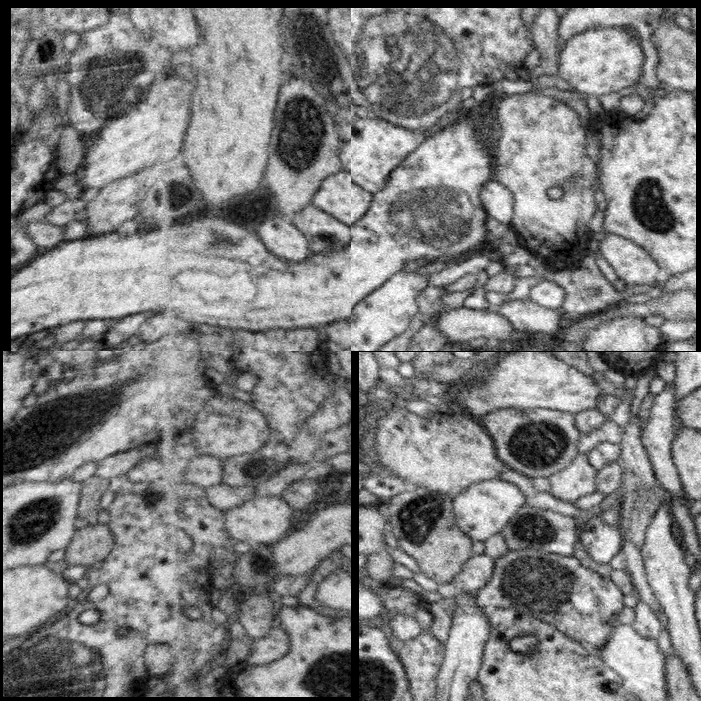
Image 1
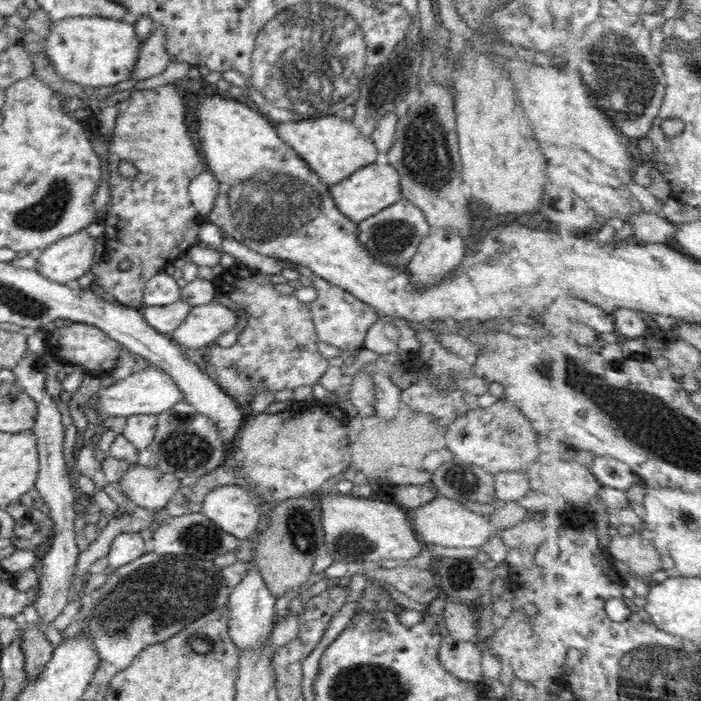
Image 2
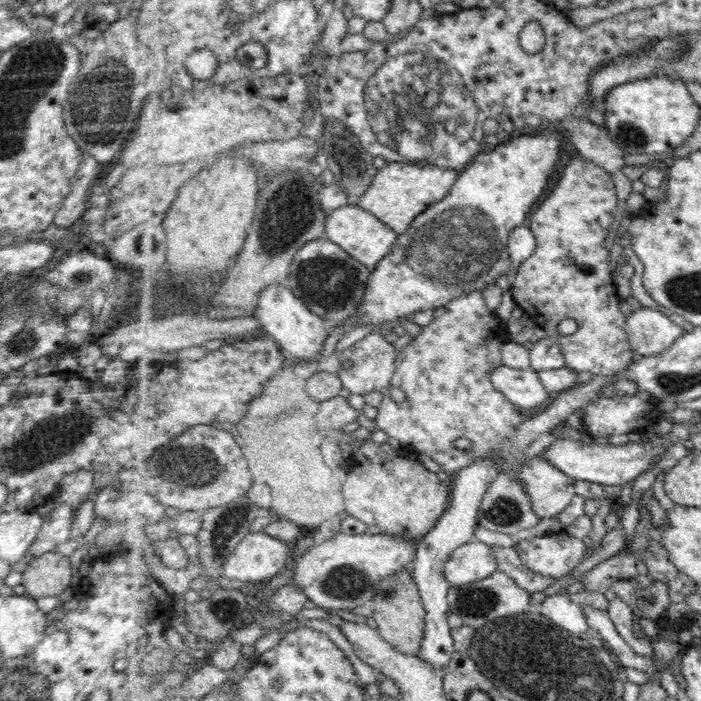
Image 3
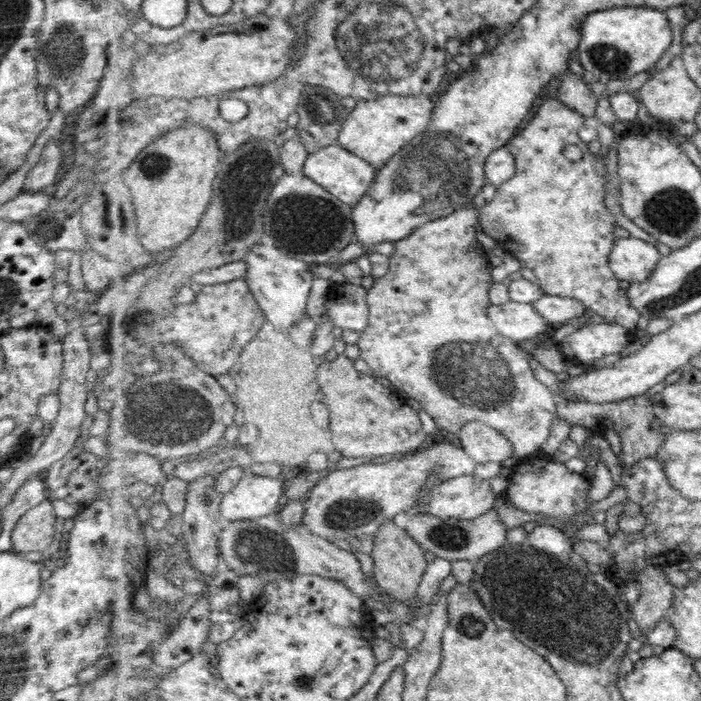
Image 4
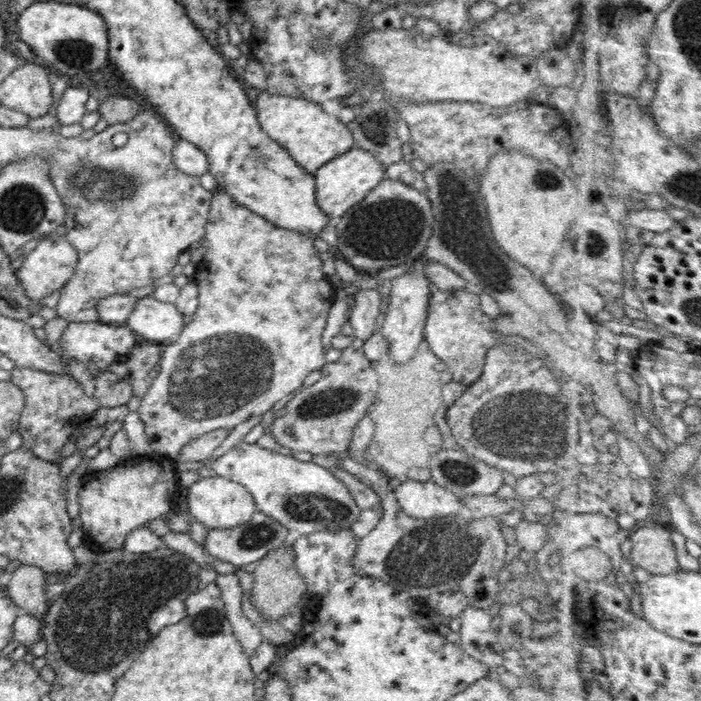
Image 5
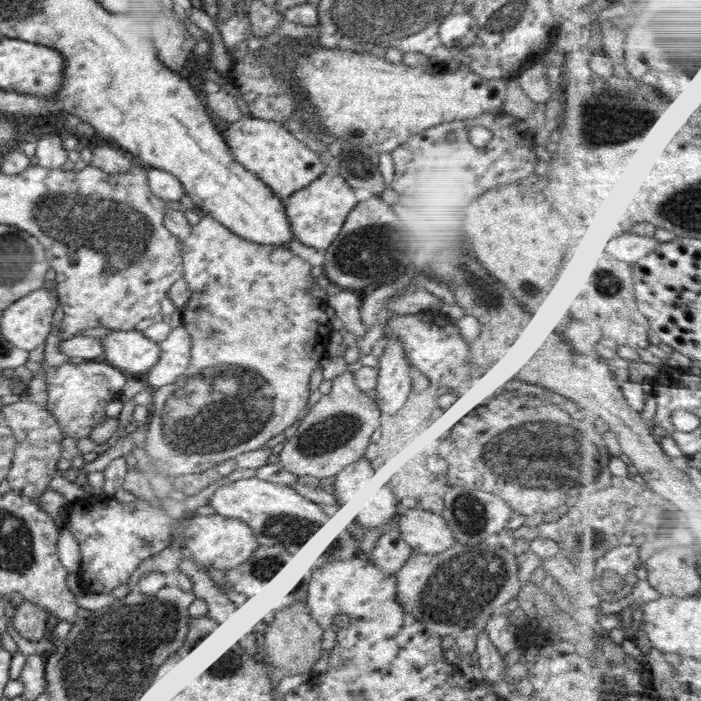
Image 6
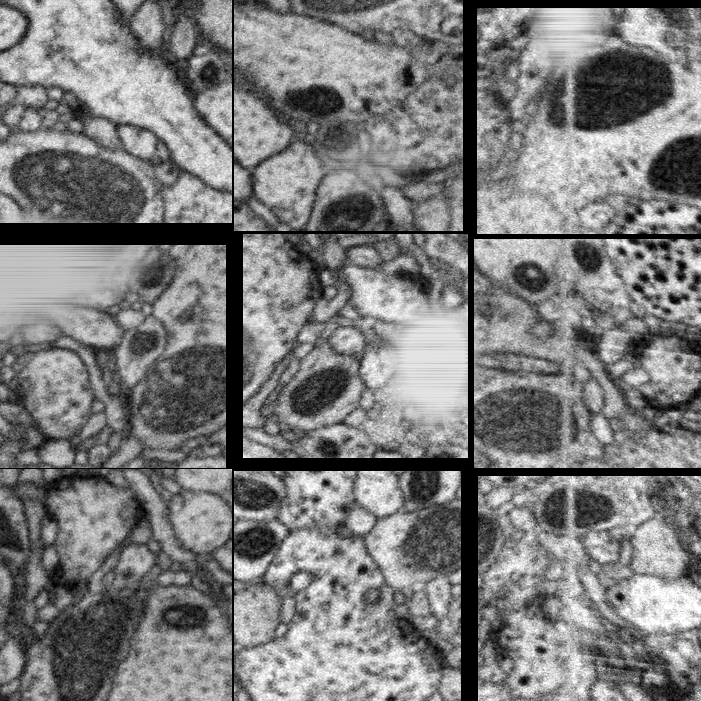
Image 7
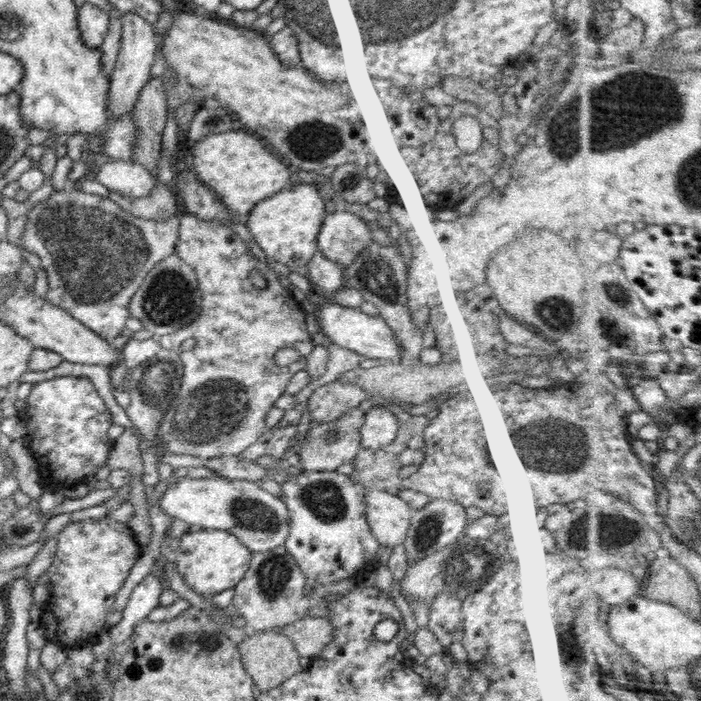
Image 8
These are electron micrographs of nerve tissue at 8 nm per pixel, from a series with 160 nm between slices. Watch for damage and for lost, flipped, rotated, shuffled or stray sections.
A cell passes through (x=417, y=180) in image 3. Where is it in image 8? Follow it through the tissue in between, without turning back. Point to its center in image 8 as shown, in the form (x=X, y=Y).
(x=243, y=175)

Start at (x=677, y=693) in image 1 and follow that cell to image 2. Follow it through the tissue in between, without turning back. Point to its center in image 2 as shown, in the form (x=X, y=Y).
(x=36, y=646)

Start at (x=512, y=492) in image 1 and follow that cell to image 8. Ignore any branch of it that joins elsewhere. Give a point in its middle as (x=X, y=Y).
(x=213, y=561)

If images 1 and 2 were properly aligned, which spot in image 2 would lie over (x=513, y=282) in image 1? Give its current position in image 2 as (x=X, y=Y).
(x=201, y=276)

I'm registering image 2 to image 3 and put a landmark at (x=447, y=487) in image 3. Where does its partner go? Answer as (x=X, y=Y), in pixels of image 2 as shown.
(x=246, y=435)

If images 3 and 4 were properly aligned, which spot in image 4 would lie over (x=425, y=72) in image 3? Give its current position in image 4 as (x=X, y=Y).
(x=383, y=7)

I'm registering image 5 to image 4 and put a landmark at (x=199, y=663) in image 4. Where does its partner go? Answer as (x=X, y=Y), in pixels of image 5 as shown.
(x=483, y=673)

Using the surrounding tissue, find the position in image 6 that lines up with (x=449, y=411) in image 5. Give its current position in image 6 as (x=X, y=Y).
(x=460, y=441)

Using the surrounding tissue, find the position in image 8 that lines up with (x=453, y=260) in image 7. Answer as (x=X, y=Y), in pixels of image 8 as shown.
(x=470, y=302)

